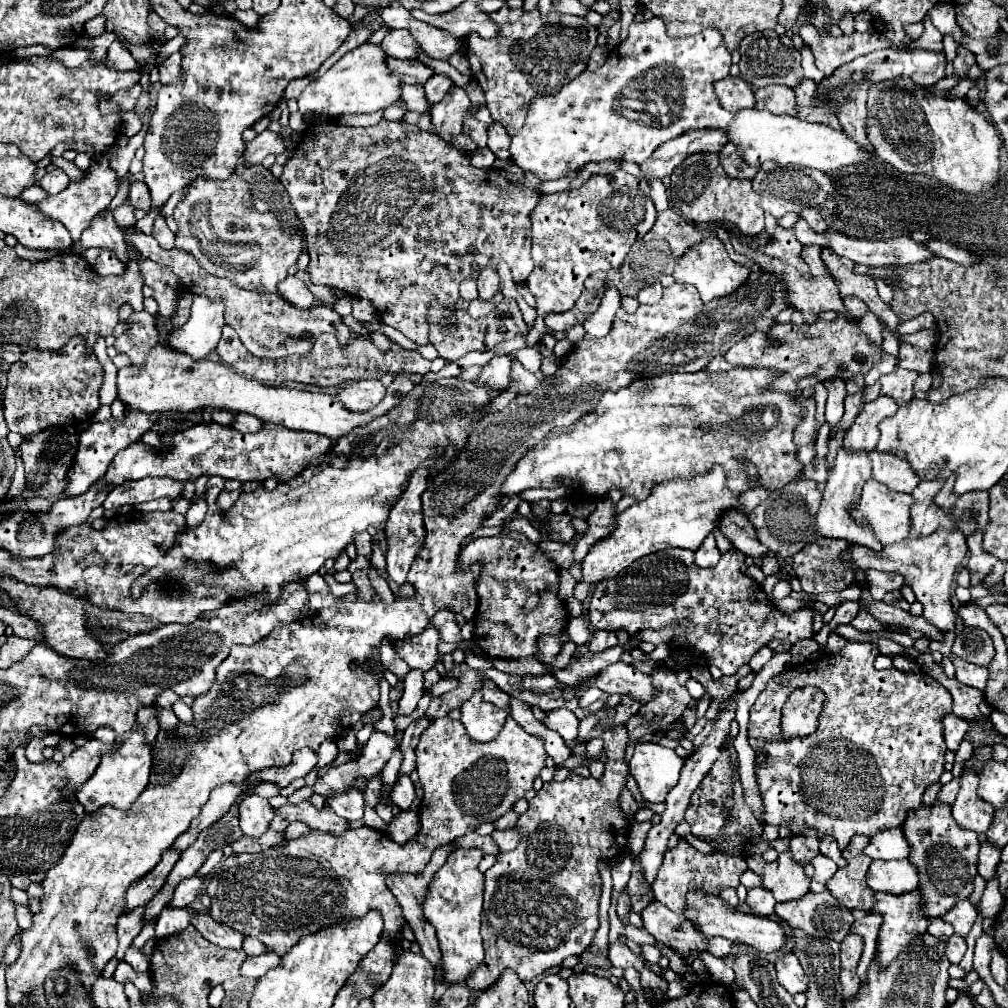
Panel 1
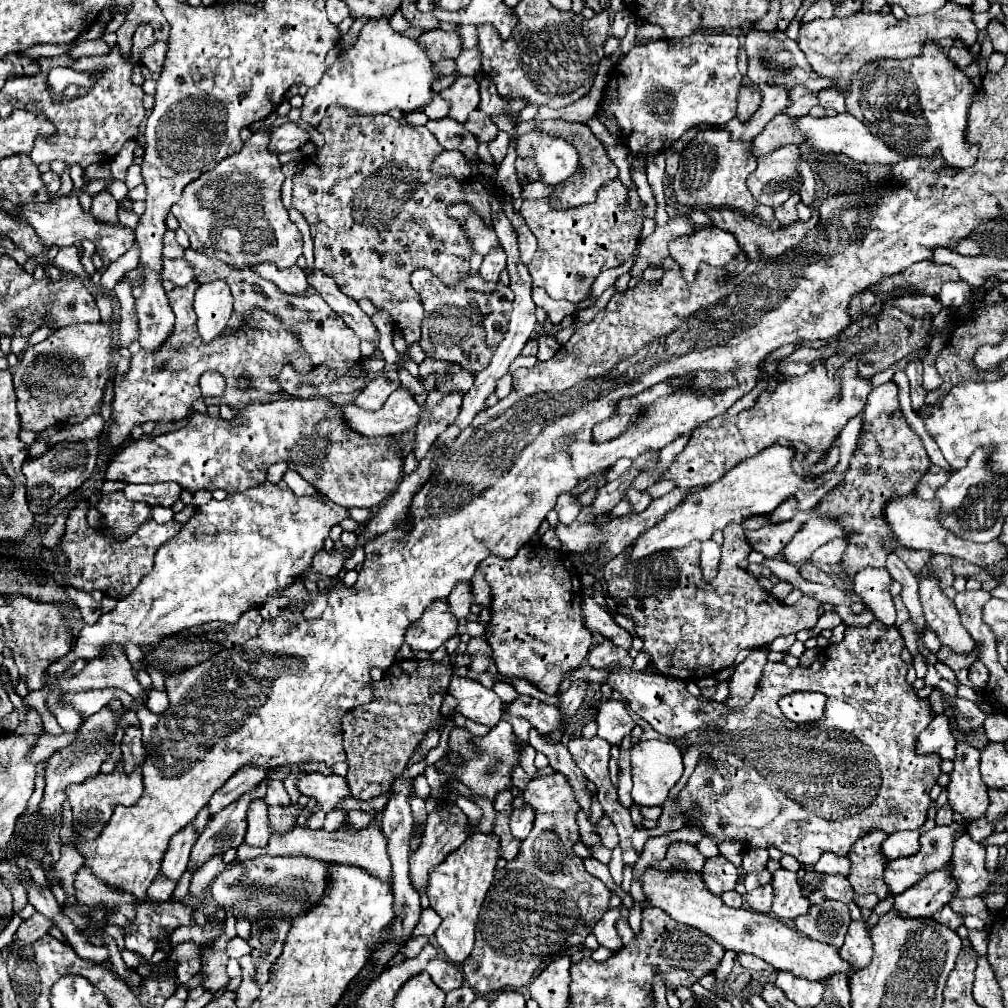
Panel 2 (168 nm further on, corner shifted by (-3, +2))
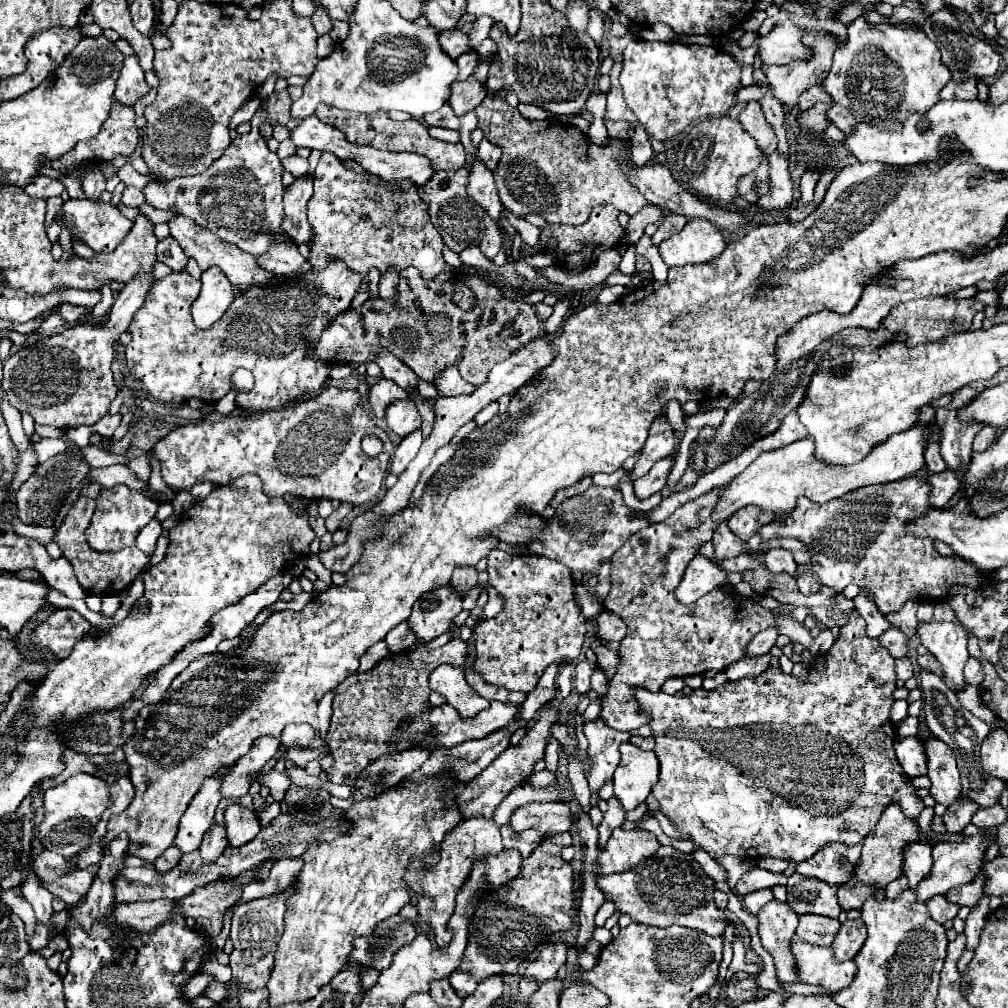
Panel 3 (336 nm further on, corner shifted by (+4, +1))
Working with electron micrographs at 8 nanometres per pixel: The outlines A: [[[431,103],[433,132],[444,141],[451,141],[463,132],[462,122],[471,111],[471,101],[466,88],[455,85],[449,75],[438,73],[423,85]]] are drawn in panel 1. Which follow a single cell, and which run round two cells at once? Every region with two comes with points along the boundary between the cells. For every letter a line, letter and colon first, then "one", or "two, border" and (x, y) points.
A: two, border (454, 83), (439, 100), (431, 104)

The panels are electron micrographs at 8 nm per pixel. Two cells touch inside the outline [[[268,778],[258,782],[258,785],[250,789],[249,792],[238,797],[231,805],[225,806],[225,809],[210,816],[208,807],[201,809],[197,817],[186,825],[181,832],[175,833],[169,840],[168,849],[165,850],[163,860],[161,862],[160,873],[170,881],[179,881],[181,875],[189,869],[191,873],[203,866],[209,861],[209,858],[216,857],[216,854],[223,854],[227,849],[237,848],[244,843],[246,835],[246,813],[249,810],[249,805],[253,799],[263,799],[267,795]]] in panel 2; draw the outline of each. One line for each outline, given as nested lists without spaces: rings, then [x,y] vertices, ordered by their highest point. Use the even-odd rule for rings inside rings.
[[[268,778],[258,782],[258,785],[249,792],[238,797],[231,805],[210,816],[208,825],[200,833],[190,853],[188,869],[191,873],[227,849],[237,848],[244,843],[246,835],[246,813],[253,799],[263,799],[267,795]]]
[[[208,807],[201,809],[197,817],[186,825],[181,832],[175,833],[169,840],[168,849],[165,850],[161,862],[160,873],[170,881],[179,881],[181,875],[188,869],[190,853],[200,833],[208,825],[210,814]]]

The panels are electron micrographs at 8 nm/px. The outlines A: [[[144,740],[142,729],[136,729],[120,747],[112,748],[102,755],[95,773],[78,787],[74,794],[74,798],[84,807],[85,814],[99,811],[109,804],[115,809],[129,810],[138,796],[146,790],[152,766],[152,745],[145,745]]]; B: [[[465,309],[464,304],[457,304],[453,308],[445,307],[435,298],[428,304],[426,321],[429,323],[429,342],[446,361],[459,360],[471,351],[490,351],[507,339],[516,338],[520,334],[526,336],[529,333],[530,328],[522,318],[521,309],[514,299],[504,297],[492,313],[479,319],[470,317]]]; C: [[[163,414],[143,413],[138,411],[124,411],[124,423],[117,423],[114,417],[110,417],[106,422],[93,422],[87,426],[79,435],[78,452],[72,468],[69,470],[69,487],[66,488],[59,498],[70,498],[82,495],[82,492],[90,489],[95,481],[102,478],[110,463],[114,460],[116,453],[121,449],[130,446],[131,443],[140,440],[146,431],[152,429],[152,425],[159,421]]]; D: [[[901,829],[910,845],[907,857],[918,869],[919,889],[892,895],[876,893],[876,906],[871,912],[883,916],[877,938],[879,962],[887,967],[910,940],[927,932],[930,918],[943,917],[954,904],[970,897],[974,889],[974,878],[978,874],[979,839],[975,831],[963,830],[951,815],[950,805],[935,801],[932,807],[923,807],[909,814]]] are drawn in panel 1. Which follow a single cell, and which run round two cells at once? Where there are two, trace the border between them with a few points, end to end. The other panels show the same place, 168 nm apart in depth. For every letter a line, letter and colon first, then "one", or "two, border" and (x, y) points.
A: one
B: one
C: one
D: two, border (919, 887), (922, 902), (920, 909), (929, 918)

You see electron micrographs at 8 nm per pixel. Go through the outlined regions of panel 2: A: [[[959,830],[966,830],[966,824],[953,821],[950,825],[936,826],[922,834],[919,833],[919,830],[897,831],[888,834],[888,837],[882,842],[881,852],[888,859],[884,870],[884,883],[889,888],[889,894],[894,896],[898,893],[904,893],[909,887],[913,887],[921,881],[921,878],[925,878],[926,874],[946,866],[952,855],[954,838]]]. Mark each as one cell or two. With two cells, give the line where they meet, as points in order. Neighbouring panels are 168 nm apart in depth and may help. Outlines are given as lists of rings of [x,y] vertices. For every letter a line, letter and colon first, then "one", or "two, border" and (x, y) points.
A: two, border (920, 834), (919, 848), (913, 854), (888, 860)

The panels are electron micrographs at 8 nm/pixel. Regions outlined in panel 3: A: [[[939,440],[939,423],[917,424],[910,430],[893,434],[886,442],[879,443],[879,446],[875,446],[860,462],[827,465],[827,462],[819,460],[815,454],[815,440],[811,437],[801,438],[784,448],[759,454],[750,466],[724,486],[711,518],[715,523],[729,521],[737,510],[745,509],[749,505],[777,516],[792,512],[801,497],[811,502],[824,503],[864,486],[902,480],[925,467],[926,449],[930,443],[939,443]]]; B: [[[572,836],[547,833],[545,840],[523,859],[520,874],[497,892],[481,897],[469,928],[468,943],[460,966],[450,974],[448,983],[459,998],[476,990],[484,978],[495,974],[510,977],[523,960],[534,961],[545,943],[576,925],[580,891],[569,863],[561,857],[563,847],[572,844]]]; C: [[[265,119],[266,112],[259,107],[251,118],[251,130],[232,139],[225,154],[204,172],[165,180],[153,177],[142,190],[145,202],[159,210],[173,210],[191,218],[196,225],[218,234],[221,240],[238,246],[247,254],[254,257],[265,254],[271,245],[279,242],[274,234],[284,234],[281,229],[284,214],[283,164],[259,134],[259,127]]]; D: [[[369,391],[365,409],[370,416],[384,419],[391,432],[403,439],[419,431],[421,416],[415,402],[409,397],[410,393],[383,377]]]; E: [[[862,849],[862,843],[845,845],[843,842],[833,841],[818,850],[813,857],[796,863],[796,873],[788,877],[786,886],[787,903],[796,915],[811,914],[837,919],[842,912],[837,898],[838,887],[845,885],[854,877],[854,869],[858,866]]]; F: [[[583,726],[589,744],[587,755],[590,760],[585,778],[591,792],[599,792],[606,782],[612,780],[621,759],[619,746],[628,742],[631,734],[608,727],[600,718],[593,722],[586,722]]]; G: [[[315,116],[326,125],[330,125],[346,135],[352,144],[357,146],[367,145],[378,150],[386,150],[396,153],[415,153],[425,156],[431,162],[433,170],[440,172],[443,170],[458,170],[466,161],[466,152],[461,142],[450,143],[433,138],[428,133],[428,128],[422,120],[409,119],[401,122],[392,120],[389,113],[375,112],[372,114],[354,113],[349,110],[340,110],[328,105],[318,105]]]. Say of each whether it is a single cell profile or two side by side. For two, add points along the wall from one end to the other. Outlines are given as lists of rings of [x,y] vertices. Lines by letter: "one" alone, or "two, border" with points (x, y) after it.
A: one
B: one
C: one
D: two, border (409, 397), (392, 402), (385, 410), (384, 419)
E: two, border (796, 873), (821, 878), (837, 887)
F: one
G: one

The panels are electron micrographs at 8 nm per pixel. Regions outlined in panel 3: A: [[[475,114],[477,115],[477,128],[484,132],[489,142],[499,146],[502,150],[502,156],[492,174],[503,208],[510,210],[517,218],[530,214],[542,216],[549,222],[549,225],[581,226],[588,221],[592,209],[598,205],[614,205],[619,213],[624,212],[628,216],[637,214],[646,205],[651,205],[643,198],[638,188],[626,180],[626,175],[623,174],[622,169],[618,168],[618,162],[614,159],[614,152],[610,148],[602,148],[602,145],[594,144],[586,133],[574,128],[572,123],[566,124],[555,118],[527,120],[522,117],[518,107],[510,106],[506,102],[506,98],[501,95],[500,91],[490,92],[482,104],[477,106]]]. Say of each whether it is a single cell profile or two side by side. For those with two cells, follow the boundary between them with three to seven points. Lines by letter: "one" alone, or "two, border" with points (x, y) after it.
A: one

